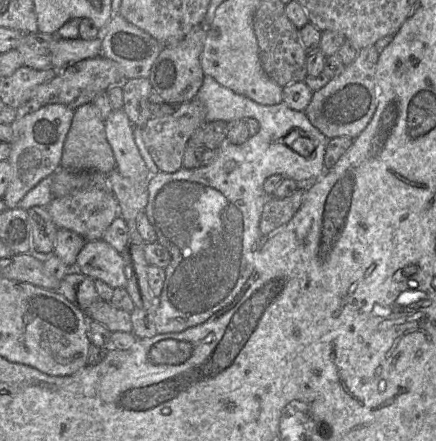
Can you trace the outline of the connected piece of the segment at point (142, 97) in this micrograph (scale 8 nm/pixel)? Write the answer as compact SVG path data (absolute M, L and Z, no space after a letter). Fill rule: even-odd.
M133 78L122 83L123 107L134 126L142 127L152 118L149 95L153 91L148 78Z

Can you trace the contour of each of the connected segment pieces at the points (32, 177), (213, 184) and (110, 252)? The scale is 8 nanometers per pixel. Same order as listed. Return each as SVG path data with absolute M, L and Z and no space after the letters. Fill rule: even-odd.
M47 104L11 124L12 141L7 159L11 166L11 180L2 197L8 209L18 207L19 202L32 188L61 167L63 147L73 116L74 110L63 104Z
M204 75L195 99L205 108L205 121L254 118L260 127L257 134L243 144L223 141L209 165L150 175L144 212L156 232L157 242L171 255L170 263L164 268L163 288L154 307L157 334L182 332L205 322L242 289L265 238L259 224L269 197L263 189L267 177L279 174L300 185L308 185L326 171L324 154L329 139L311 124L304 111L293 110L282 102L261 105L207 75ZM292 130L306 132L313 141L315 149L309 156L301 156L285 144L285 136Z
M102 239L86 241L77 256L75 269L93 279L102 280L113 289L126 286L124 260L121 253Z

